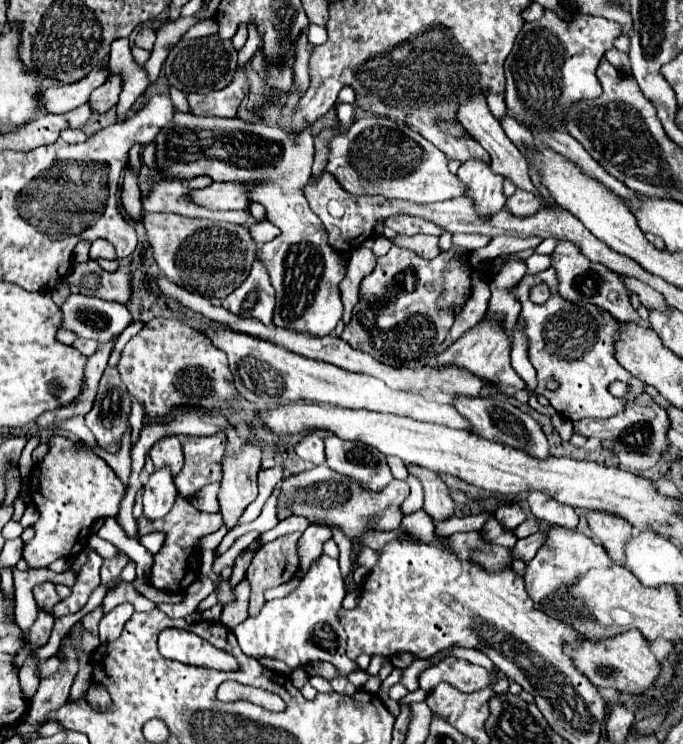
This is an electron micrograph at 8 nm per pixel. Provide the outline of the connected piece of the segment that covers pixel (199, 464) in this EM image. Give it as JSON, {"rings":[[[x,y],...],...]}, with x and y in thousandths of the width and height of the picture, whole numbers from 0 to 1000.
{"rings":[[[325,581],[310,586],[293,586],[287,594],[272,589],[266,594],[269,605],[269,629],[258,640],[258,653],[266,667],[278,667],[290,661],[296,653],[322,648],[325,632],[319,632],[319,621],[331,608],[331,586]]]}

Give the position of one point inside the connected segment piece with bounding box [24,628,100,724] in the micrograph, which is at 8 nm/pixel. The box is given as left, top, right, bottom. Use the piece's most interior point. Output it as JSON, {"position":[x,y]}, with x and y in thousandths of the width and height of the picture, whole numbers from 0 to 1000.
{"position":[79,927]}

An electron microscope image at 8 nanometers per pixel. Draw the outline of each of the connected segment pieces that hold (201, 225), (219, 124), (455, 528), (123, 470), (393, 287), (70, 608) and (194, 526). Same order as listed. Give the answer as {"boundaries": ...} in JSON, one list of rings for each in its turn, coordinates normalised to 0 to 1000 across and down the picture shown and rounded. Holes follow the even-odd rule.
{"boundaries":[[[[217,285],[211,288],[211,304],[231,360],[249,379],[281,395],[328,403],[366,368],[372,352],[372,323],[360,304]]],[[[258,151],[252,164],[228,183],[225,212],[237,242],[278,242],[299,234],[319,245],[395,239],[395,245],[384,245],[366,266],[369,272],[387,274],[395,298],[413,309],[413,315],[387,328],[378,341],[404,390],[398,435],[463,454],[480,452],[492,441],[492,433],[501,427],[495,382],[507,363],[501,363],[495,339],[480,331],[477,309],[442,261],[442,250],[451,245],[460,218],[454,175],[436,183],[436,196],[425,196],[425,185],[407,172],[363,167],[351,159],[290,159],[284,153]],[[401,239],[407,239],[407,245],[401,245]]],[[[697,691],[697,694],[682,694],[682,696],[659,696],[653,702],[641,702],[638,704],[638,715],[659,720],[665,715],[691,715],[706,710],[706,704],[712,702],[712,696],[720,691]]],[[[187,573],[187,578],[182,581],[176,597],[179,597],[179,599],[176,599],[173,610],[158,610],[158,608],[152,605],[149,618],[155,618],[158,626],[161,626],[161,629],[173,637],[173,642],[184,651],[184,648],[187,648],[187,640],[190,640],[190,599],[193,599],[193,591],[190,591],[190,573]]],[[[574,331],[568,341],[562,341],[551,349],[551,360],[545,363],[545,368],[539,368],[527,379],[527,395],[524,395],[527,403],[518,411],[515,430],[504,438],[504,446],[498,454],[504,460],[510,460],[515,468],[524,468],[524,470],[542,476],[553,487],[565,487],[571,492],[597,489],[600,495],[618,495],[627,487],[627,481],[641,473],[641,465],[650,460],[659,438],[665,435],[665,419],[662,417],[644,418],[638,411],[641,368],[647,366],[647,358],[653,358],[653,352],[662,347],[662,341],[665,339],[659,336],[659,341],[644,341],[635,349],[621,349],[594,333]]],[[[129,737],[129,747],[132,747],[132,755],[120,763],[117,774],[111,777],[111,785],[105,788],[105,798],[79,815],[79,831],[88,831],[94,825],[111,825],[129,809],[135,793],[146,785],[149,750],[132,737]]],[[[266,667],[258,669],[252,685],[240,696],[220,699],[214,694],[205,694],[202,696],[202,718],[205,720],[220,718],[220,715],[240,715],[240,734],[234,737],[234,742],[225,750],[217,782],[231,793],[269,796],[290,777],[287,745],[293,739],[293,723],[299,723],[302,718],[316,715],[322,707],[325,707],[325,694],[319,688],[305,691],[305,688],[284,685],[284,680],[278,680],[278,675]]]]}

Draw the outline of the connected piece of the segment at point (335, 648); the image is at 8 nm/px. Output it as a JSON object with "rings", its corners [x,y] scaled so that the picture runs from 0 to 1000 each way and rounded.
{"rings":[[[469,747],[466,755],[442,774],[436,790],[428,798],[410,806],[389,809],[381,825],[363,828],[354,839],[343,844],[343,852],[354,876],[372,884],[407,884],[425,898],[436,898],[454,890],[489,892],[495,909],[480,914],[486,927],[515,935],[521,925],[510,917],[510,906],[527,901],[527,895],[507,882],[507,849],[495,836],[495,820],[501,817],[504,801],[507,796],[495,753],[483,747]]]}

